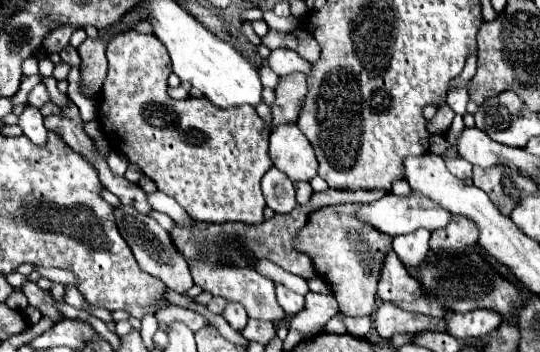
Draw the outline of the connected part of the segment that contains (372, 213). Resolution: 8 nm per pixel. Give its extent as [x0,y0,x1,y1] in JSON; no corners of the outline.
[357,189,451,237]

